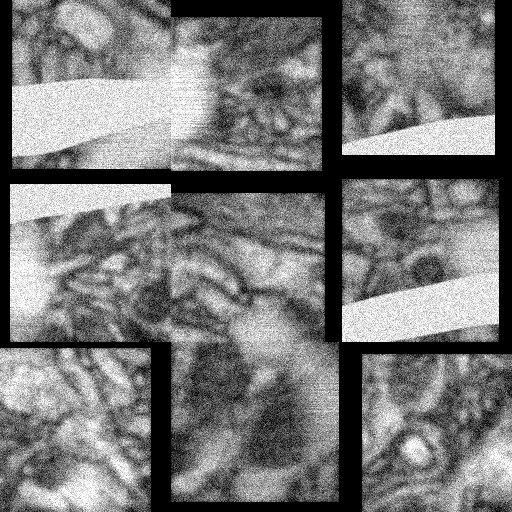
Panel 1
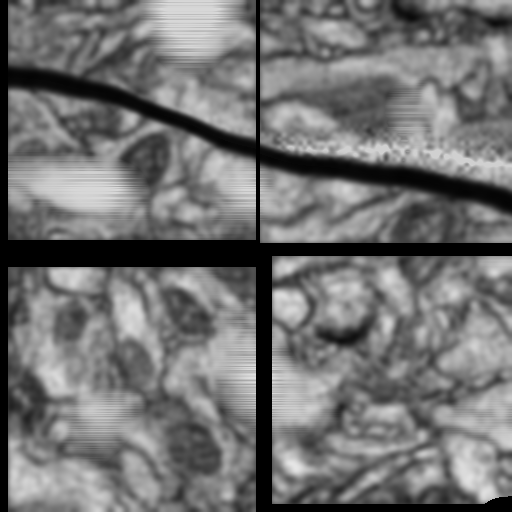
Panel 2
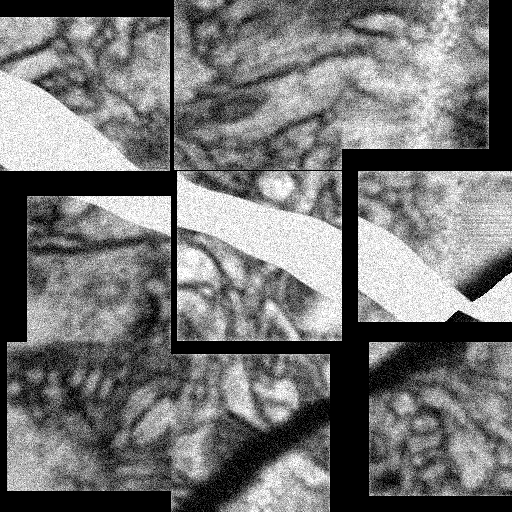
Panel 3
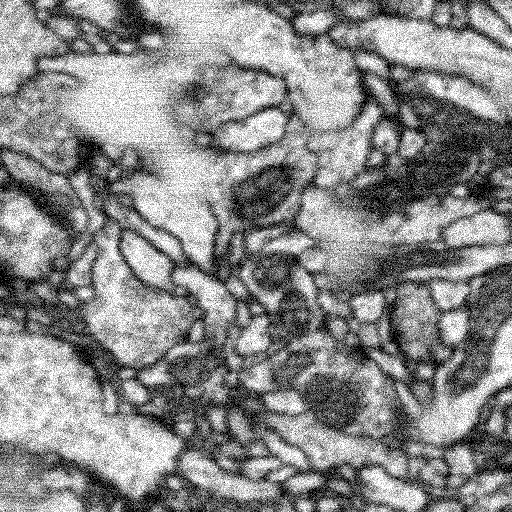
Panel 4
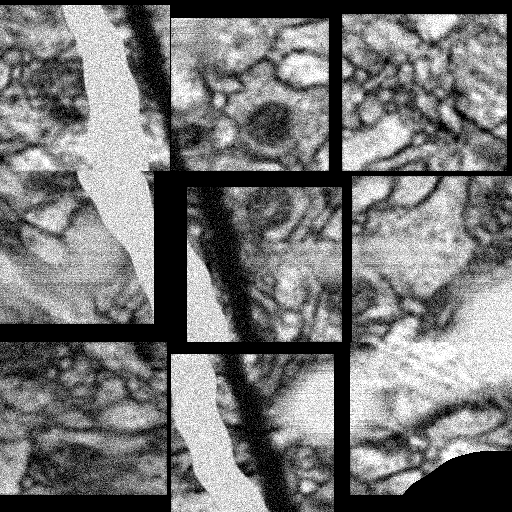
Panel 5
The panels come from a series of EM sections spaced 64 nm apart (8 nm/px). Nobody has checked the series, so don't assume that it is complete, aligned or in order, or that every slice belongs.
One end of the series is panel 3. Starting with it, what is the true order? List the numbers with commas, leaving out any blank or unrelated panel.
3, 1, 2, 4, 5

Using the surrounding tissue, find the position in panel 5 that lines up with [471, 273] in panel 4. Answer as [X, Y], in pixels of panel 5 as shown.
[24, 199]

